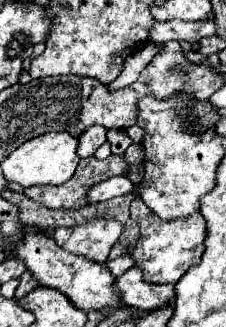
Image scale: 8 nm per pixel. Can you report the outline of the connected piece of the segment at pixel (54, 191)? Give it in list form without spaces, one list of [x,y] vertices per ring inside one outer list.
[[[110,154],[106,160],[96,160],[94,156],[90,158],[84,158],[80,160],[78,168],[76,168],[76,174],[62,186],[32,186],[32,188],[26,188],[24,194],[52,210],[78,210],[82,206],[88,204],[88,190],[98,184],[98,182],[104,182],[112,176],[118,176],[118,174],[126,174],[128,170],[128,164],[124,160],[124,156],[116,156],[116,154]]]

